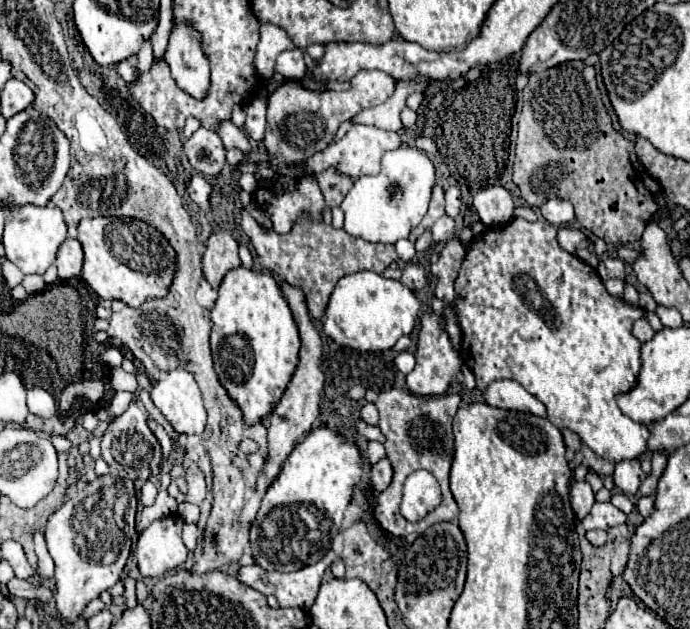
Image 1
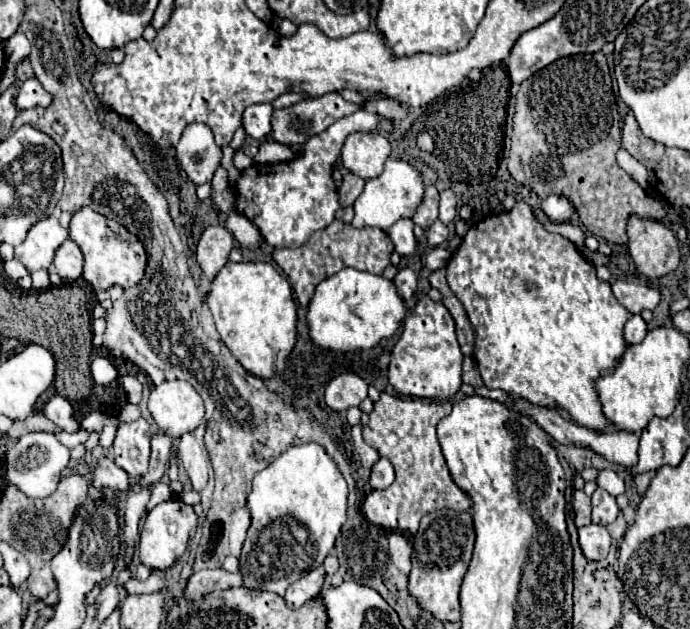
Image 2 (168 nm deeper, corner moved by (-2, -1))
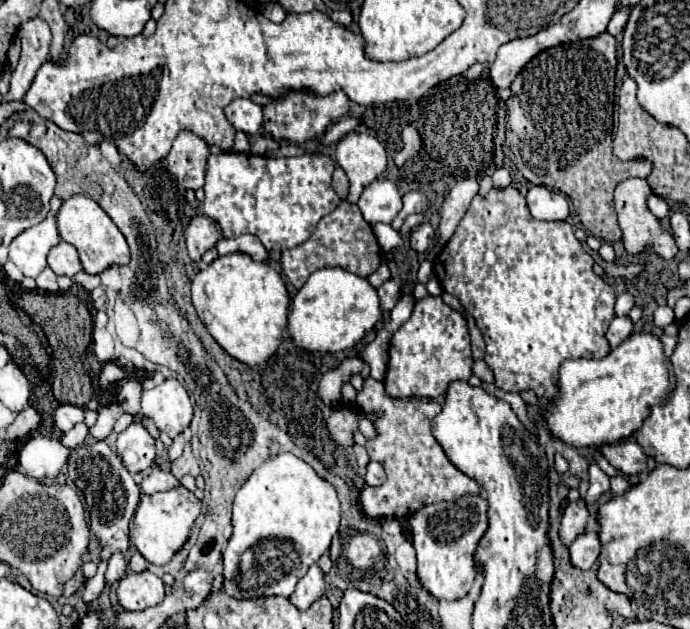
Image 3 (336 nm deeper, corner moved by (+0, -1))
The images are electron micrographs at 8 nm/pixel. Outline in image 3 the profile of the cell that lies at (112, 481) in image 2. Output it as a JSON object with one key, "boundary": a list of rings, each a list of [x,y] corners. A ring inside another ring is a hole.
{"boundary":[[[96,442],[96,444],[82,444],[78,448],[70,450],[68,456],[68,476],[74,480],[74,484],[82,490],[88,512],[90,512],[90,530],[94,532],[98,544],[100,544],[100,564],[98,572],[94,578],[90,578],[84,586],[82,598],[84,602],[92,602],[100,596],[106,580],[104,572],[108,566],[108,560],[116,552],[126,552],[128,550],[128,524],[130,518],[134,516],[134,510],[140,500],[140,488],[130,476],[130,472],[124,468],[122,460],[118,454],[114,454],[106,442]]]}

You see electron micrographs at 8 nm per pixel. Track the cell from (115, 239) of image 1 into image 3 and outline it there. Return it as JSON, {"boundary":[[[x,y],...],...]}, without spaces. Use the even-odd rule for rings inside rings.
{"boundary":[[[74,194],[68,200],[64,200],[58,214],[56,214],[56,224],[58,224],[60,238],[70,242],[78,250],[82,268],[88,274],[100,274],[102,270],[106,270],[112,264],[122,266],[122,264],[130,262],[126,238],[122,236],[118,226],[112,222],[112,218],[92,198],[82,196],[82,194]]]}

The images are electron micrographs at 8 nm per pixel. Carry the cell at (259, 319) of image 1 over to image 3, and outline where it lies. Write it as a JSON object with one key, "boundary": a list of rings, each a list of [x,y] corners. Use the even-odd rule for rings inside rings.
{"boundary":[[[234,252],[226,256],[218,256],[214,262],[210,262],[204,270],[200,270],[194,280],[192,280],[192,304],[196,308],[198,318],[210,332],[210,336],[234,358],[248,366],[256,366],[270,358],[274,350],[280,346],[282,340],[282,330],[286,326],[288,318],[288,290],[282,280],[282,276],[268,264],[264,262],[254,262],[248,254],[244,252]]]}

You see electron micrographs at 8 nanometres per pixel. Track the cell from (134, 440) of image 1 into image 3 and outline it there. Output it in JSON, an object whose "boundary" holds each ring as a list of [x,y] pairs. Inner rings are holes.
{"boundary":[[[132,424],[118,434],[118,456],[130,474],[148,470],[156,458],[156,440],[142,424]]]}

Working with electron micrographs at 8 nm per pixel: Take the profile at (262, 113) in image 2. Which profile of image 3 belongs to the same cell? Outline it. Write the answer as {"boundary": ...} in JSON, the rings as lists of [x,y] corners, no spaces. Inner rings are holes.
{"boundary":[[[236,98],[224,108],[228,122],[246,134],[256,134],[262,126],[262,108],[248,98]]]}

